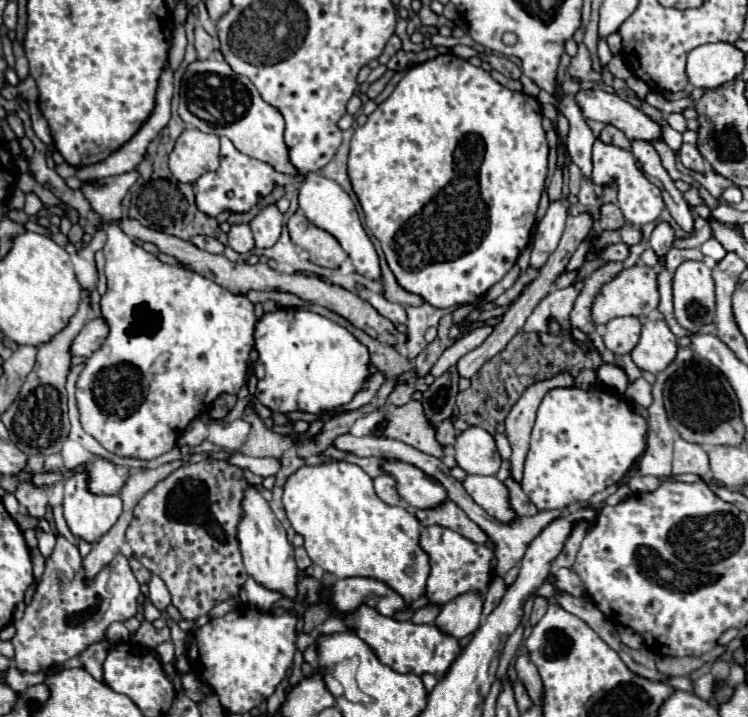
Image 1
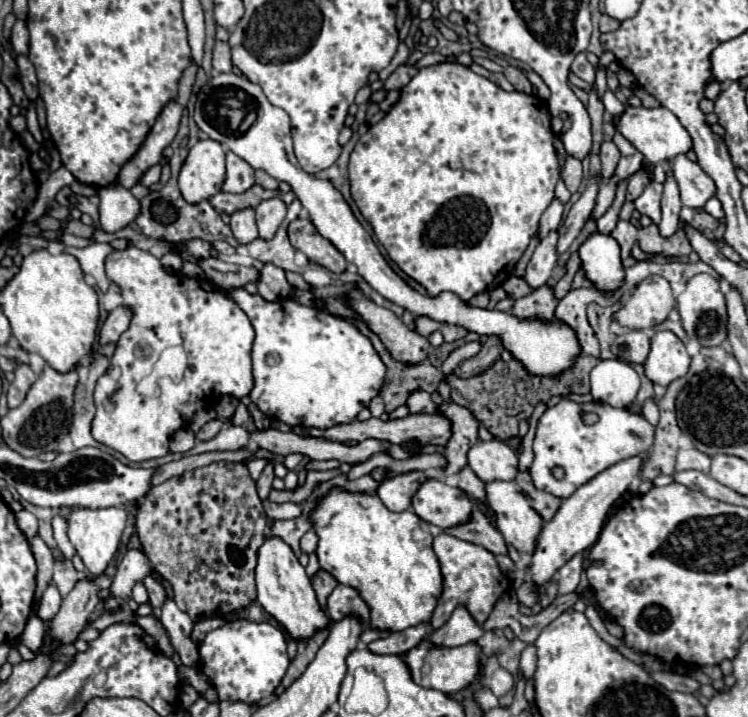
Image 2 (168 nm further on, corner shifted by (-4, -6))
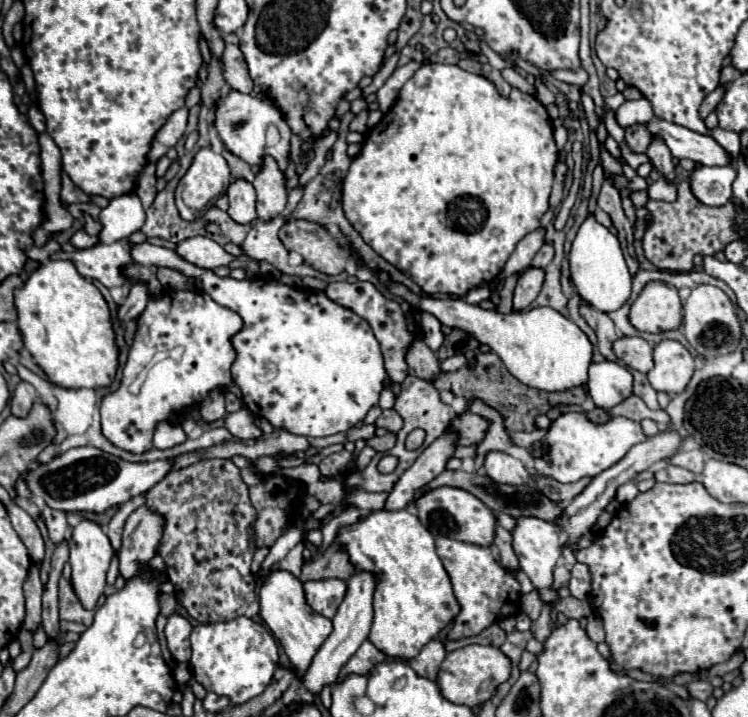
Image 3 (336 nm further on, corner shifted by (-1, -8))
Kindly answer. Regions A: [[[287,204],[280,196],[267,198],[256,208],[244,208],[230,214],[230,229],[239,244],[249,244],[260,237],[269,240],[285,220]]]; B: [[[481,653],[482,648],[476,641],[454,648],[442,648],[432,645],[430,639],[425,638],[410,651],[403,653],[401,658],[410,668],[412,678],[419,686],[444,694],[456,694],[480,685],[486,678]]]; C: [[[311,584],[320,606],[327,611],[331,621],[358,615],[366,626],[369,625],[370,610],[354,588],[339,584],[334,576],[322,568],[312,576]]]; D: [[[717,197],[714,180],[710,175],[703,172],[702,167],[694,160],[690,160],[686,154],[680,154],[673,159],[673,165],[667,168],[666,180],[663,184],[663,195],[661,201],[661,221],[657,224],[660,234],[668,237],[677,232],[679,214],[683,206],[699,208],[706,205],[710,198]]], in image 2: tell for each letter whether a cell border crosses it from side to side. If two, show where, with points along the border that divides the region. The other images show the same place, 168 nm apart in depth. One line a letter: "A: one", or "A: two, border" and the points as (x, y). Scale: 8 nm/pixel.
A: two, border (255, 209), (254, 218), (259, 236)
B: one
C: two, border (338, 582), (325, 599), (326, 609)
D: two, border (670, 167), (677, 186), (683, 205)

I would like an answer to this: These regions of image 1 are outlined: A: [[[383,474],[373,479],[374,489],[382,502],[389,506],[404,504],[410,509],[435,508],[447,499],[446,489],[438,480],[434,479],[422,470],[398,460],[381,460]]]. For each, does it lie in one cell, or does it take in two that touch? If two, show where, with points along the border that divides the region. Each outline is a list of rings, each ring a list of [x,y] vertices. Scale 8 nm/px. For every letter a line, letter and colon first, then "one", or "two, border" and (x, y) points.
A: two, border (383, 473), (387, 473), (395, 482), (396, 490), (402, 503)

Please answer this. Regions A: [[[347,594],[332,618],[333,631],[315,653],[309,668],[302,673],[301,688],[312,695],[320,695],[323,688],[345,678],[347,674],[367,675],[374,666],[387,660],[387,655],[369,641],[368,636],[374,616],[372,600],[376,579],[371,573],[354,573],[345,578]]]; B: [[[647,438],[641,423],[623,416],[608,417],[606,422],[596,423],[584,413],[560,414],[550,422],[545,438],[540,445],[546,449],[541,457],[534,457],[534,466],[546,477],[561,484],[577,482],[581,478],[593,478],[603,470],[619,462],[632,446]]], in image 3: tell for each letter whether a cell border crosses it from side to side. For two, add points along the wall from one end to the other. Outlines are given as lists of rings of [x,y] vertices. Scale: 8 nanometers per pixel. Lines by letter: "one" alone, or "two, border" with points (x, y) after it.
A: two, border (367, 638), (346, 661), (338, 674), (338, 680)
B: one

